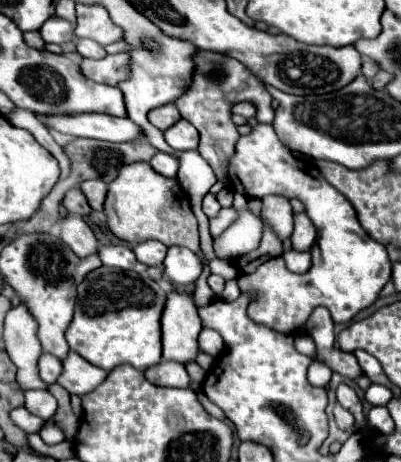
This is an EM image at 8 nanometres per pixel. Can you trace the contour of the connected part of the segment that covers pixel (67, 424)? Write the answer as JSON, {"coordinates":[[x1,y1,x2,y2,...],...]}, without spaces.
{"coordinates":[[58,383,48,385,48,391,58,399,58,409,56,409,54,417,48,419,46,423,54,423,64,431,66,437,74,437,78,431,78,417,70,409,70,393,64,391,64,387,60,387]]}

